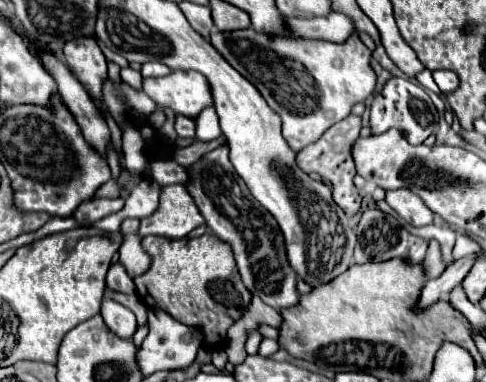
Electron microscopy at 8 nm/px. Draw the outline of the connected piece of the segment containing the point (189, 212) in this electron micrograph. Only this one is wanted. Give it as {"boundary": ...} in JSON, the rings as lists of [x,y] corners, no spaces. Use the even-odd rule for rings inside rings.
{"boundary":[[[167,185],[161,189],[161,203],[151,217],[141,219],[141,235],[165,235],[183,239],[199,225],[205,225],[195,199],[185,185]]]}

